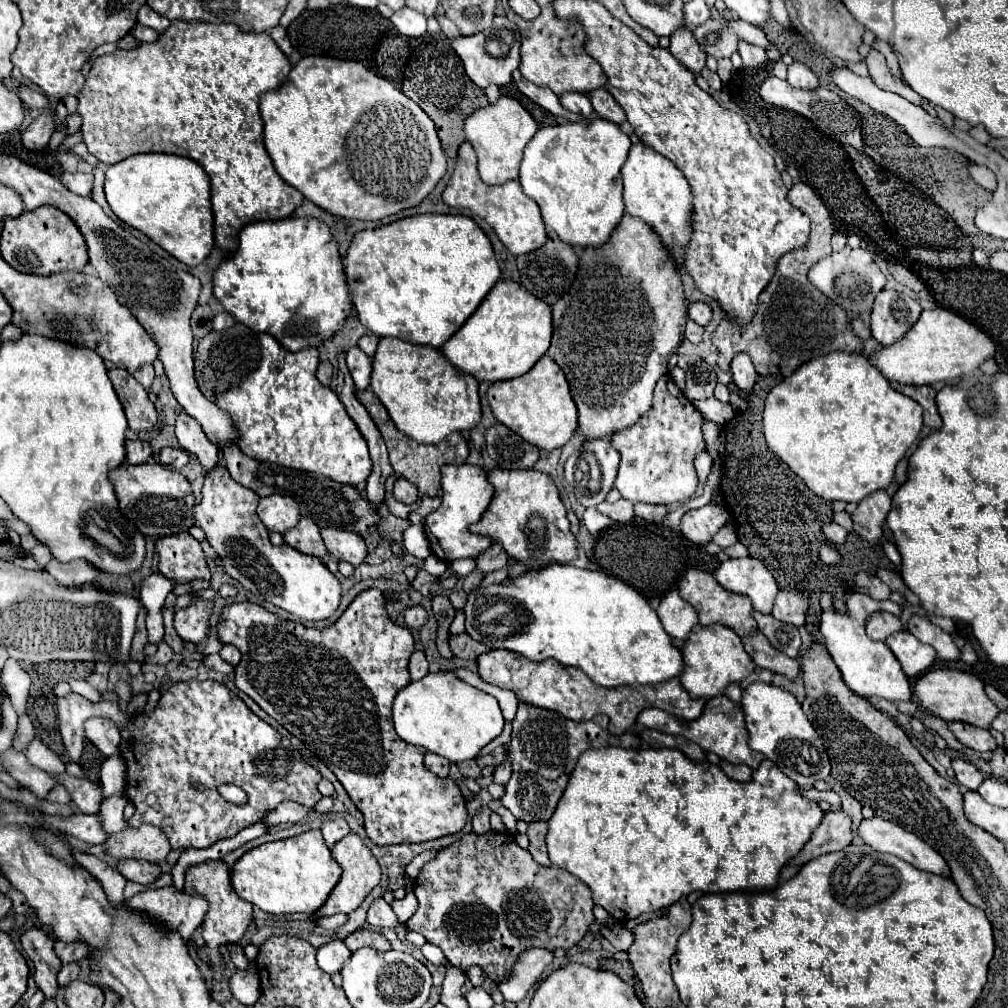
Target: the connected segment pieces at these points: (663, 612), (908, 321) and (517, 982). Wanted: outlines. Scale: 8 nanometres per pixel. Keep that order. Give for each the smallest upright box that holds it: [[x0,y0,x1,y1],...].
[[657,590,697,640],[871,290,921,346],[497,948,554,1002]]

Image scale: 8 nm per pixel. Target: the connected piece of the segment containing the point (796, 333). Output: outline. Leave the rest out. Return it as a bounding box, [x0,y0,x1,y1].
[711,182,863,376]

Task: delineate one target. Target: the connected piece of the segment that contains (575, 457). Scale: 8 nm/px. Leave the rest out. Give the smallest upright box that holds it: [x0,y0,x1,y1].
[565,436,621,508]

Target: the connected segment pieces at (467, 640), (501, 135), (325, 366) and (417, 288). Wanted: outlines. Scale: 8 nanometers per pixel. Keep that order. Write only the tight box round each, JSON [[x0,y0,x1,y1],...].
[[449,634,489,662],[465,96,537,184],[315,362,333,386],[345,214,501,348]]

